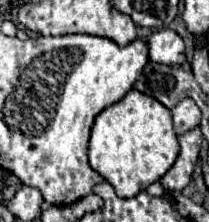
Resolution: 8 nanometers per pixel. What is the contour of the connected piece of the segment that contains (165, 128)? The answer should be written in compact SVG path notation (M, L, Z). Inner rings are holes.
M132 89L122 101L106 107L94 121L90 137L90 165L122 199L136 197L174 165L180 153L170 111L156 99Z

